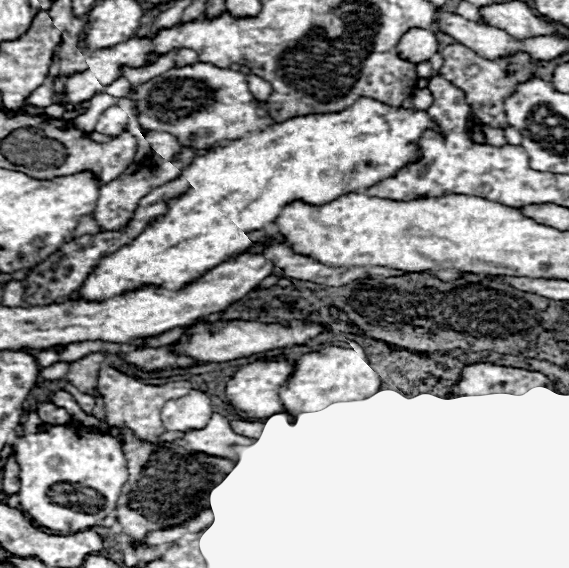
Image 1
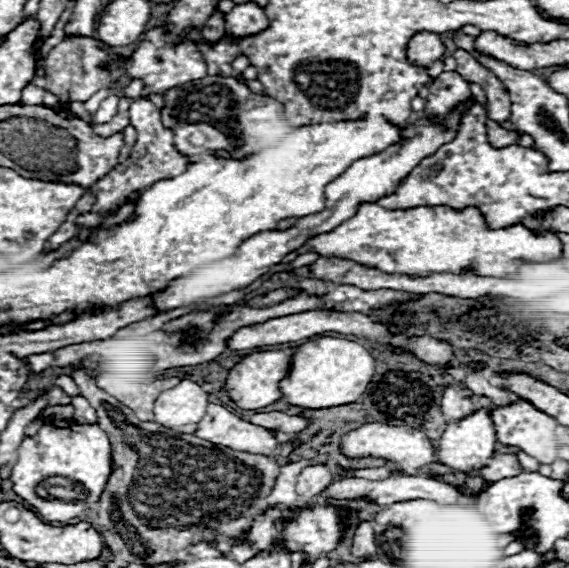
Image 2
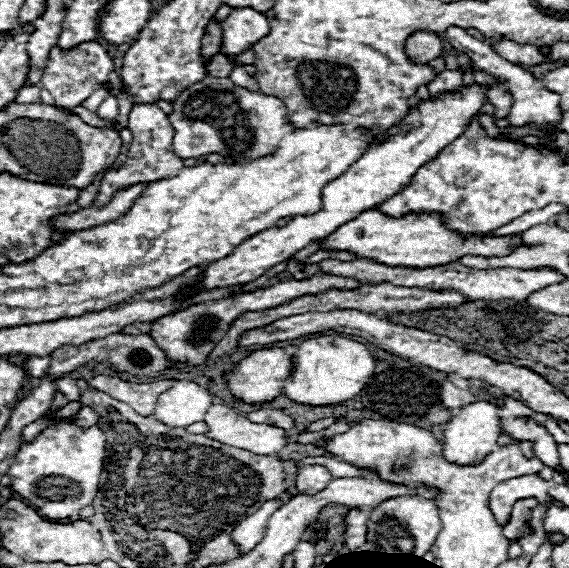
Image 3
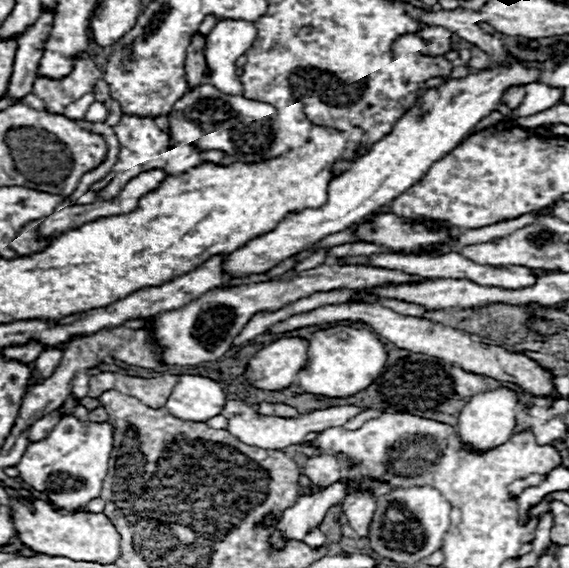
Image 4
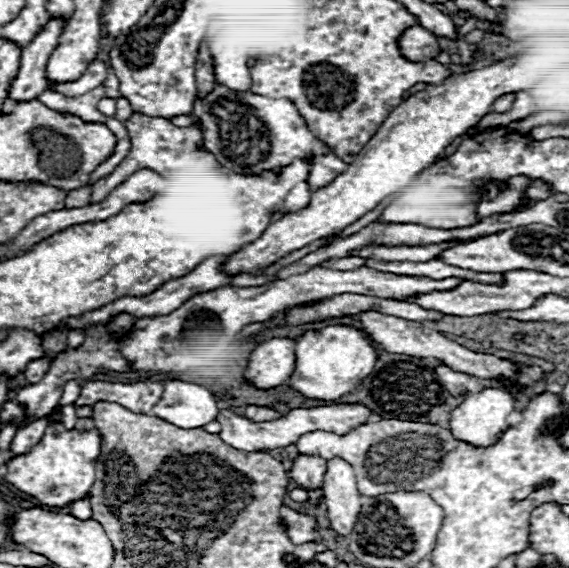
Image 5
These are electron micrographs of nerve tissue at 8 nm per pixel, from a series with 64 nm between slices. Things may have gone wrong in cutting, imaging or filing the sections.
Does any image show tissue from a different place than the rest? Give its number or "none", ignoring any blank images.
none

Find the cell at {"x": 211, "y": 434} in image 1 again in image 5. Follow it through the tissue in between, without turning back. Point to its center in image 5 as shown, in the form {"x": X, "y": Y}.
{"x": 245, "y": 436}

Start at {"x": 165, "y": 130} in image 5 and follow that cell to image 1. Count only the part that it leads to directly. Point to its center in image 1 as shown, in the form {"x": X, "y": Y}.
{"x": 120, "y": 198}

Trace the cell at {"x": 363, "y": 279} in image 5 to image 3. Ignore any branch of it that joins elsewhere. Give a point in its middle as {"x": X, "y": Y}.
{"x": 189, "y": 336}

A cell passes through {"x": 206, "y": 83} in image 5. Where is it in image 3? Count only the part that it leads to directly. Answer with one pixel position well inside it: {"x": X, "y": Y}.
{"x": 212, "y": 38}

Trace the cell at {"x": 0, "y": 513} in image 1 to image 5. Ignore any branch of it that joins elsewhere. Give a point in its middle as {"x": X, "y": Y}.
{"x": 77, "y": 546}

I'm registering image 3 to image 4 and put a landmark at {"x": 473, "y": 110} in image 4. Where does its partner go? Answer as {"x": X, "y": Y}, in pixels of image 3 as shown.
{"x": 462, "y": 116}

